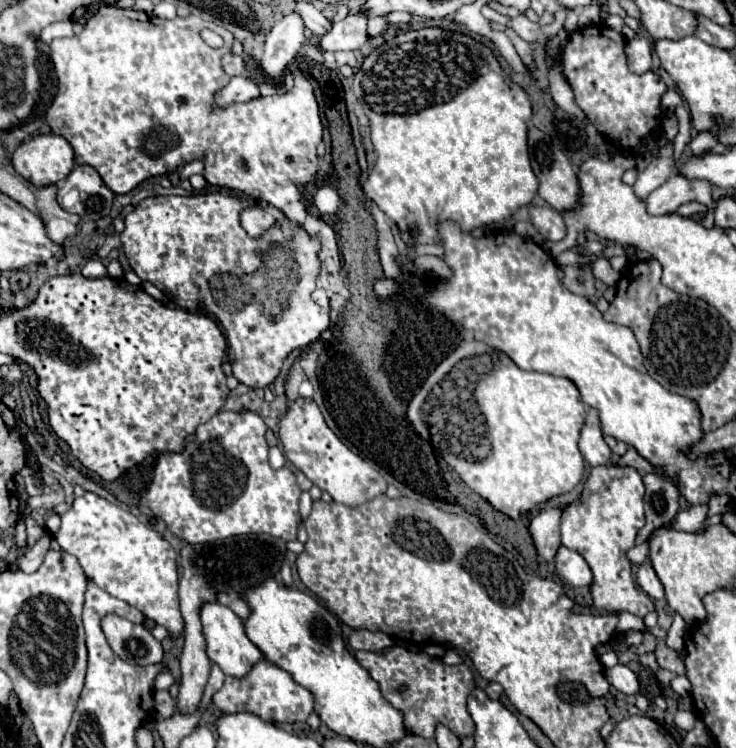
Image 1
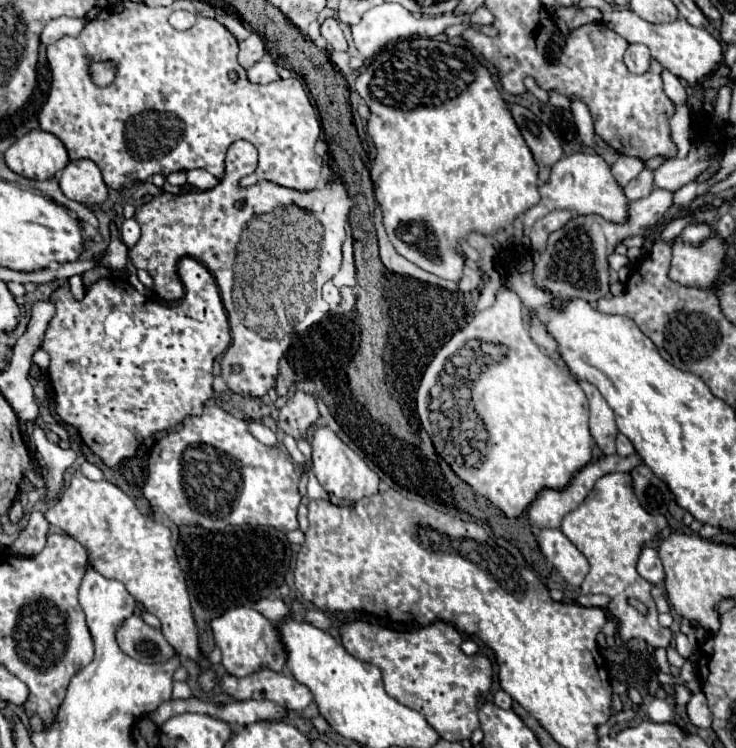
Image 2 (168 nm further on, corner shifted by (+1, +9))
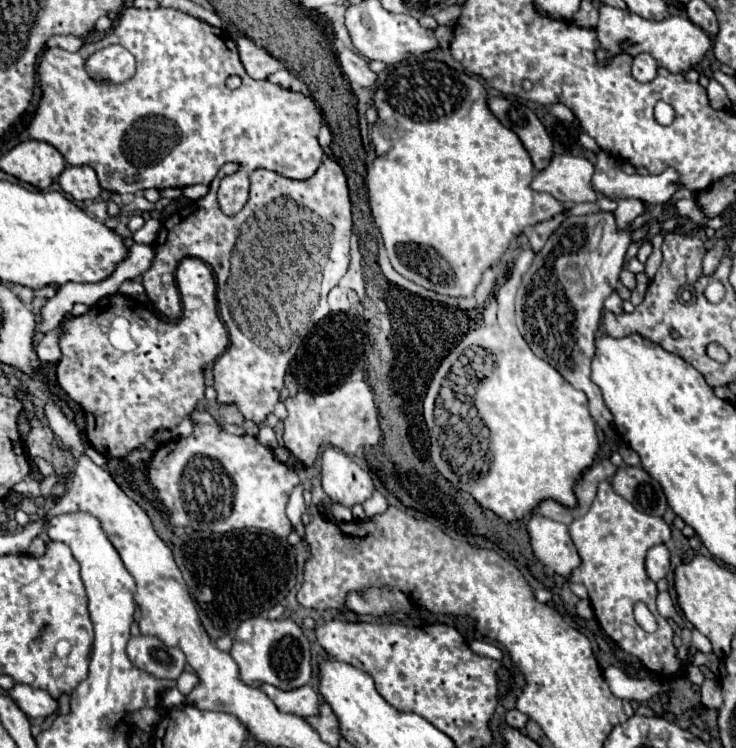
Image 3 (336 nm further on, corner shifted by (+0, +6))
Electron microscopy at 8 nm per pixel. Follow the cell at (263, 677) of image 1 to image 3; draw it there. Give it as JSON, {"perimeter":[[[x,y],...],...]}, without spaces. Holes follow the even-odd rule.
{"perimeter":[[[262,684],[260,690],[270,696],[270,700],[278,706],[280,712],[296,714],[302,718],[318,712],[318,696],[310,686],[300,686],[294,690],[280,690],[276,686]]]}

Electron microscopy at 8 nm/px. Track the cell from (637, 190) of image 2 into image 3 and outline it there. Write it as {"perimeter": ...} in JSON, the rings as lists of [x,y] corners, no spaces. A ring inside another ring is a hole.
{"perimeter":[[[622,198],[614,212],[620,228],[626,228],[636,216],[640,216],[640,212],[644,212],[644,208],[646,208],[646,204],[638,198]]]}

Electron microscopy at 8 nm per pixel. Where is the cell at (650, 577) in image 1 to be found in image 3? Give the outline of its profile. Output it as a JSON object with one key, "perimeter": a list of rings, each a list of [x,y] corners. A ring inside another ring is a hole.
{"perimeter":[[[658,544],[648,550],[646,572],[648,572],[648,578],[654,582],[658,582],[660,578],[666,578],[666,574],[670,572],[670,552],[666,546]]]}

